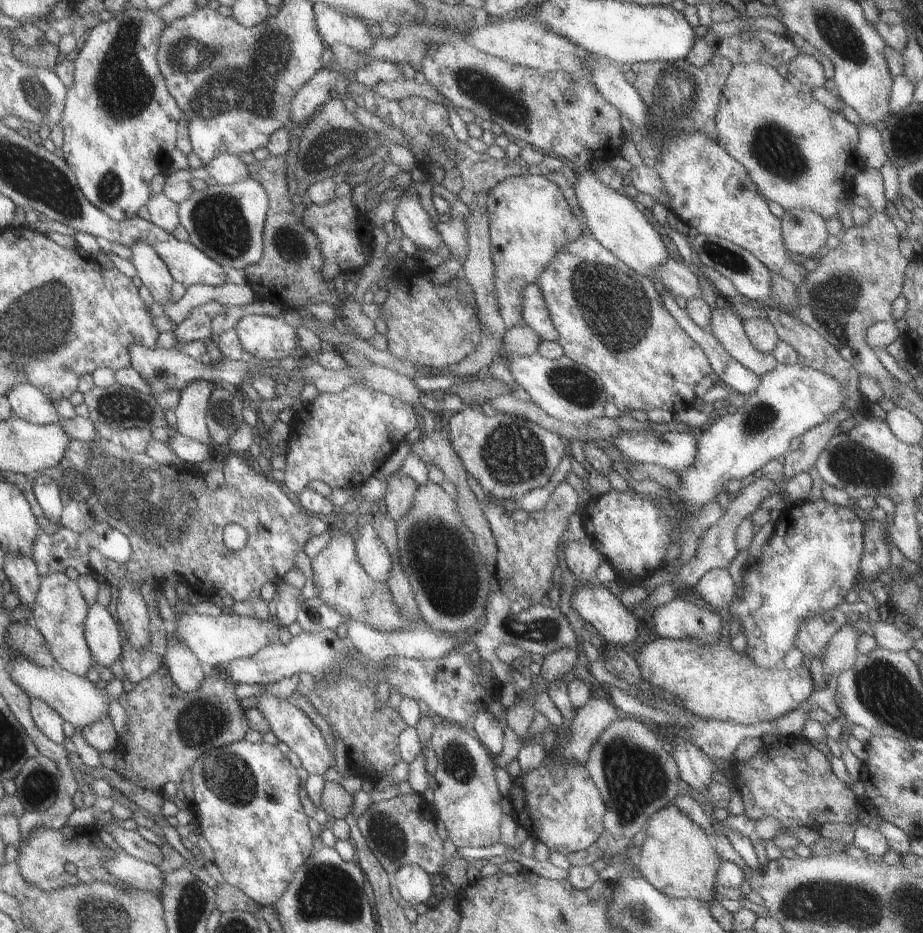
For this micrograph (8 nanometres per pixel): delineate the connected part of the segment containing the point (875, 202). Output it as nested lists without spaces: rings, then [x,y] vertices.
[[[874,166],[864,167],[852,180],[852,193],[865,198],[875,212],[884,212],[889,205],[883,197],[881,174]]]

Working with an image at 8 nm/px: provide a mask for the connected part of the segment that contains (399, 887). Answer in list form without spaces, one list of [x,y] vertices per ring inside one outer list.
[[[405,865],[396,868],[391,874],[390,884],[395,886],[400,898],[411,904],[423,904],[433,895],[430,875],[417,865]]]

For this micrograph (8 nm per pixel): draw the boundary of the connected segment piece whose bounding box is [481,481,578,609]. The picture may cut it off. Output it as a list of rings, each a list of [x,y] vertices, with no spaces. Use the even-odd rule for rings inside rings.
[[[561,481],[554,490],[549,494],[543,508],[528,512],[527,520],[516,523],[507,516],[502,508],[501,503],[489,499],[487,504],[481,506],[483,518],[486,518],[489,524],[489,530],[493,534],[495,540],[496,562],[494,566],[494,577],[497,583],[497,590],[511,602],[517,602],[521,609],[529,608],[529,606],[546,603],[546,595],[552,586],[551,578],[553,578],[553,569],[556,566],[557,542],[559,538],[566,534],[567,518],[578,507],[578,497],[575,490],[569,484]]]

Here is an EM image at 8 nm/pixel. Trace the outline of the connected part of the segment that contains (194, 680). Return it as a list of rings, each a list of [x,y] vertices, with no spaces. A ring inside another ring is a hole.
[[[168,638],[166,644],[163,656],[164,665],[167,667],[173,684],[185,694],[197,690],[201,680],[205,678],[206,669],[183,644],[175,642],[173,638]]]

